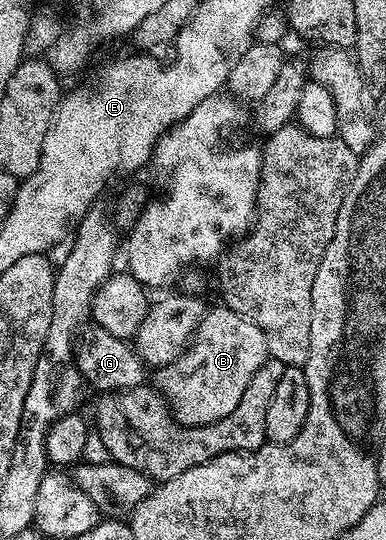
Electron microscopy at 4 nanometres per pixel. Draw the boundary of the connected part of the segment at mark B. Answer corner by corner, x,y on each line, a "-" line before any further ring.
226,305
218,306
212,311
210,308
204,314
195,336
187,345
187,350
181,352
169,365
154,372
155,390
167,400
175,422
183,424
184,427
206,427
209,423
221,421
221,417
229,417
229,413
237,409
237,401
241,401
241,393
245,393
249,381
253,381
253,373
257,373
257,369
261,369
261,365
269,358
267,342
261,329
257,329
253,321
230,311

